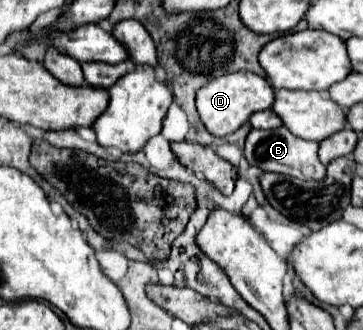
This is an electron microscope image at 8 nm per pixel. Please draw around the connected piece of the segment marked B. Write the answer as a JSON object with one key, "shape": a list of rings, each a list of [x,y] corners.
{"shape":[[[284,126],[274,130],[252,130],[246,138],[244,154],[252,166],[264,172],[278,172],[300,180],[322,180],[326,176],[326,166],[318,160],[318,142],[302,140]]]}

